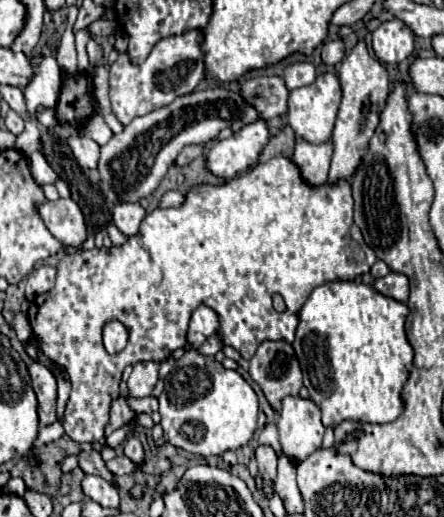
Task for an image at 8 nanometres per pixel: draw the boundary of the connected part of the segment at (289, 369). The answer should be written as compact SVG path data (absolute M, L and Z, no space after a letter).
M263 341L257 349L257 353L249 361L249 375L261 387L261 391L265 393L273 411L277 411L277 413L281 411L281 399L287 395L297 397L299 389L303 387L303 375L301 375L299 361L295 357L293 347L285 341Z

